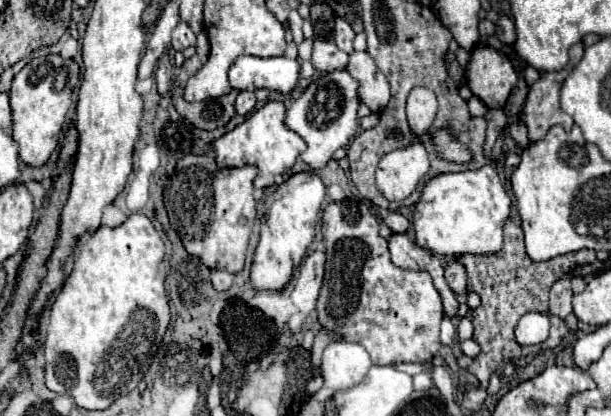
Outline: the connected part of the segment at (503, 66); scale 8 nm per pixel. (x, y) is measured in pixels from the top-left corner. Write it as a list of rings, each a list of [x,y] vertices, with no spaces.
[[[475,46],[465,76],[471,92],[487,108],[503,108],[517,84],[511,60],[489,46]]]

